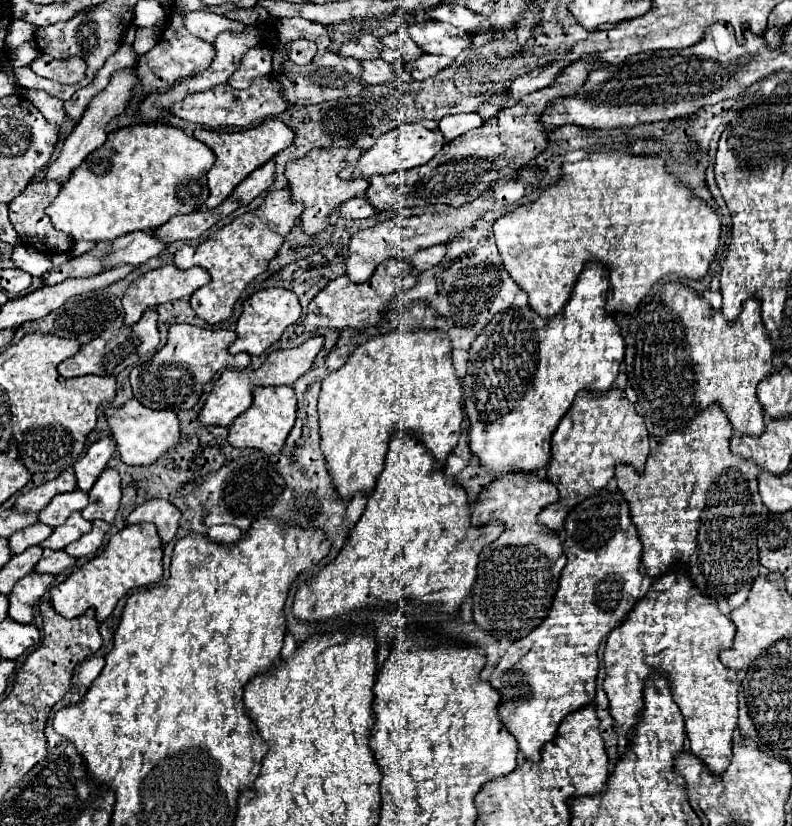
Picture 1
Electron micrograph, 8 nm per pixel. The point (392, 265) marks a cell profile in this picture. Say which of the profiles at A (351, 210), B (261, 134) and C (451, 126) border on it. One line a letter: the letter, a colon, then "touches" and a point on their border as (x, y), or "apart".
A: apart
B: apart
C: apart

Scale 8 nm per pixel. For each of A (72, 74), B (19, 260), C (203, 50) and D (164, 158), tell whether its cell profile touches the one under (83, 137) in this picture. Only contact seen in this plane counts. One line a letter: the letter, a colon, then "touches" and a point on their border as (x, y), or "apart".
A: apart
B: apart
C: touches (136, 73)
D: touches (85, 159)

